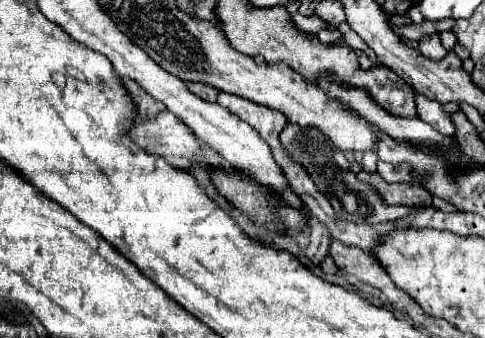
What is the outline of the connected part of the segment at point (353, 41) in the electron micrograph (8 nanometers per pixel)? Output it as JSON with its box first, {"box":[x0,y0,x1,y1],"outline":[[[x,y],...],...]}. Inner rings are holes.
{"box":[337,23,379,65],"outline":[[[341,23],[337,29],[339,29],[339,31],[343,31],[343,35],[345,35],[345,43],[347,43],[351,49],[363,51],[363,53],[371,59],[371,63],[373,63],[373,65],[379,65],[377,55],[373,53],[373,49],[371,49],[371,47],[367,47],[367,43],[365,43],[365,41],[355,33],[355,31],[351,31],[351,27],[349,27],[347,23]]]}

